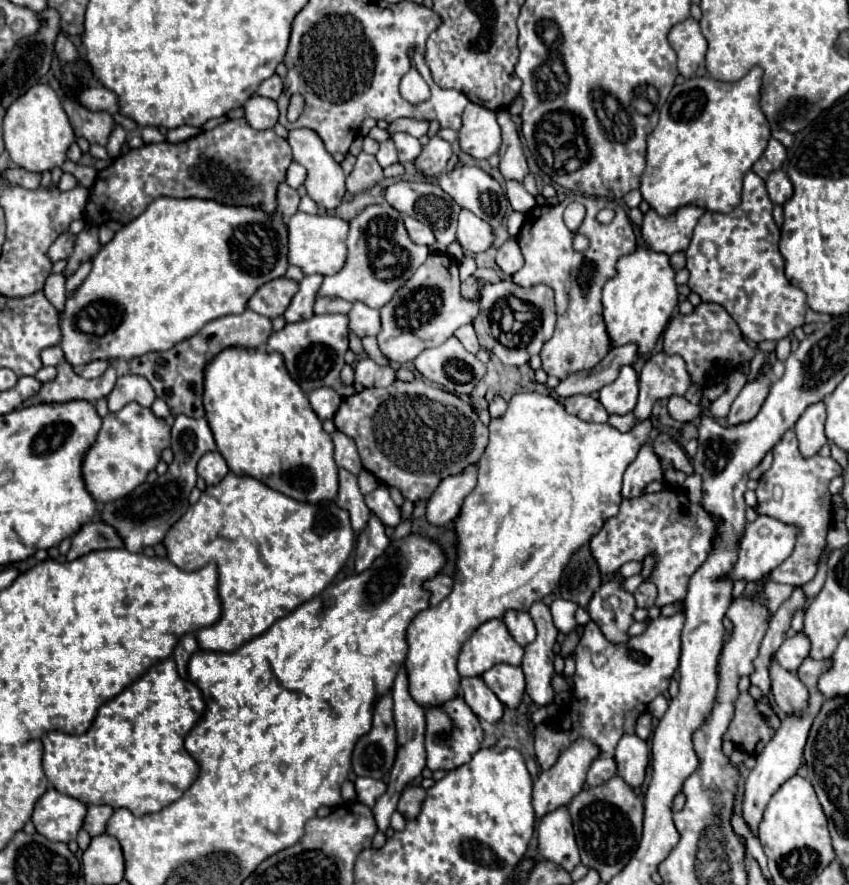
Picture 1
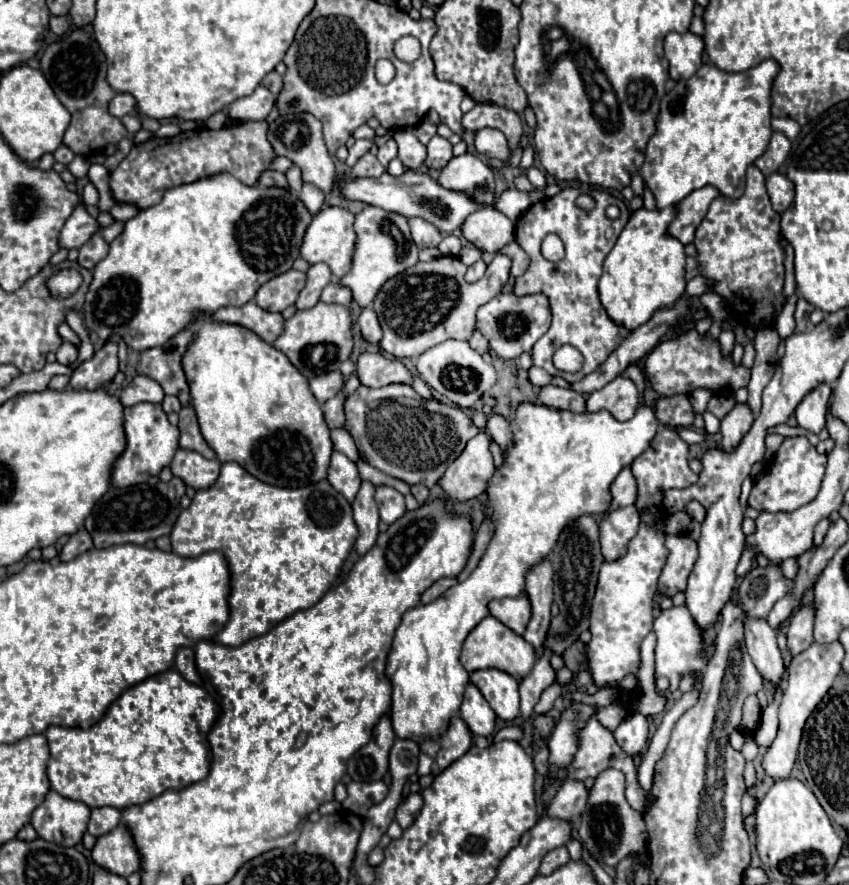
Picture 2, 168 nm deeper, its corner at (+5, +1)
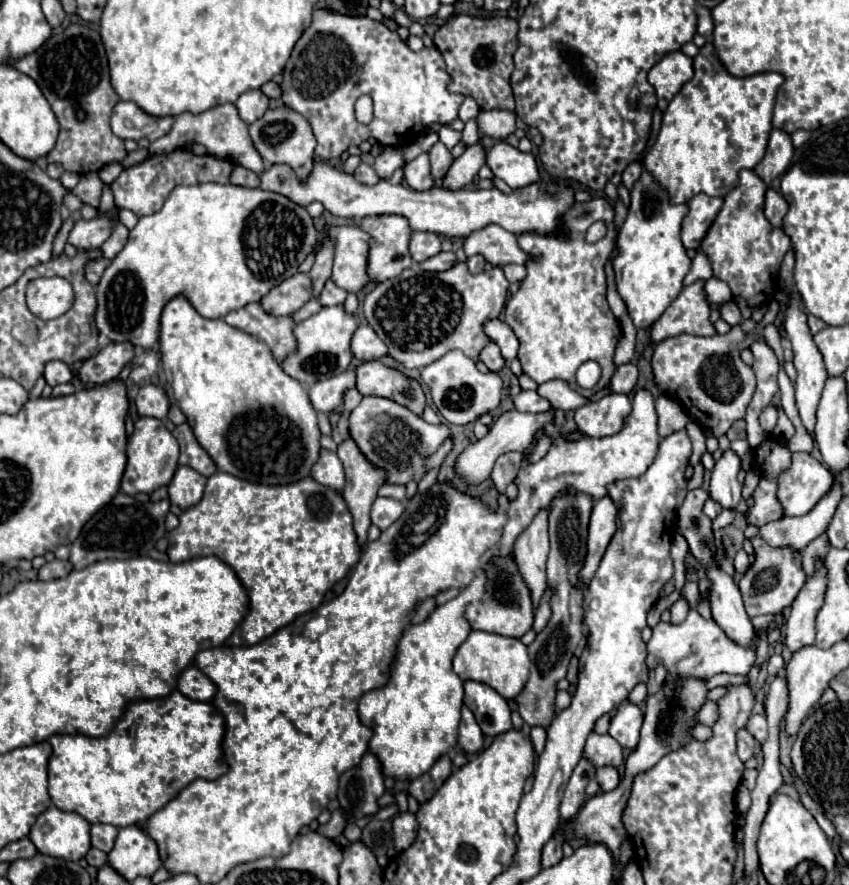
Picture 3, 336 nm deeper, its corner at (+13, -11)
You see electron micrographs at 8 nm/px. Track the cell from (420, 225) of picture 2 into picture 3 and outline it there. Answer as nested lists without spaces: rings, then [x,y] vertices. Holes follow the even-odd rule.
[[[414,232],[410,238],[410,254],[414,262],[424,262],[440,252],[440,238],[434,232]]]

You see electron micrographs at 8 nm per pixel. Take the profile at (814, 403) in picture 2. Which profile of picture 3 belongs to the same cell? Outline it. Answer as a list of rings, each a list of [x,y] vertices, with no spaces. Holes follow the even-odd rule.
[[[796,292],[790,294],[790,300],[792,300],[792,302],[788,304],[788,310],[786,310],[784,328],[786,328],[788,340],[792,342],[794,366],[796,366],[796,370],[798,370],[798,378],[796,378],[796,404],[798,404],[798,412],[800,412],[802,424],[804,424],[806,430],[812,434],[812,432],[814,432],[814,424],[816,424],[816,406],[818,406],[820,392],[822,392],[822,388],[824,388],[824,382],[826,382],[828,374],[826,374],[826,368],[824,368],[822,354],[820,354],[818,346],[814,344],[812,334],[810,334],[810,328],[808,328],[808,314],[800,308],[800,302],[796,300]]]

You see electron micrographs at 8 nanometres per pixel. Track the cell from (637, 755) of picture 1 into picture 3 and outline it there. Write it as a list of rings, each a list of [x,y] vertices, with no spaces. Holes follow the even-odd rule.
[[[626,698],[616,706],[616,712],[610,718],[608,734],[616,738],[624,748],[632,750],[636,748],[640,738],[640,724],[642,724],[642,710]]]

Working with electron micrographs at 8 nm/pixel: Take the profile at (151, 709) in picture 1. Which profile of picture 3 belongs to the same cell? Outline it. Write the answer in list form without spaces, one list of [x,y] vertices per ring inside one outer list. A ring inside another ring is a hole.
[[[172,692],[170,696],[166,698],[156,698],[156,700],[142,700],[142,702],[134,702],[128,706],[124,718],[116,724],[116,728],[102,736],[102,738],[87,737],[82,734],[56,734],[50,738],[50,744],[54,748],[52,752],[52,758],[50,758],[50,764],[48,764],[48,790],[50,790],[50,798],[52,802],[58,806],[50,806],[46,812],[42,812],[36,820],[36,824],[32,826],[30,830],[30,840],[34,842],[34,846],[38,848],[40,854],[48,854],[48,856],[54,856],[54,858],[64,858],[64,860],[80,860],[86,856],[86,852],[92,848],[90,844],[90,824],[112,824],[112,826],[132,826],[132,824],[138,824],[138,822],[146,822],[154,812],[158,812],[160,808],[164,808],[170,800],[174,800],[188,784],[192,784],[194,780],[198,778],[204,778],[204,780],[216,780],[220,778],[222,774],[228,772],[228,764],[226,764],[226,758],[224,752],[222,752],[222,740],[224,740],[224,732],[226,732],[226,722],[224,722],[224,716],[220,710],[216,710],[212,704],[208,702],[196,702],[196,700],[190,700],[186,698],[184,694],[180,692]]]

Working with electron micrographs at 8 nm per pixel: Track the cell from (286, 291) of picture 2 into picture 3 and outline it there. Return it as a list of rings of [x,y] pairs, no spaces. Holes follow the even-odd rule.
[[[296,272],[292,278],[284,280],[276,288],[272,288],[260,304],[266,312],[274,316],[290,316],[300,310],[312,298],[312,278],[310,274]]]

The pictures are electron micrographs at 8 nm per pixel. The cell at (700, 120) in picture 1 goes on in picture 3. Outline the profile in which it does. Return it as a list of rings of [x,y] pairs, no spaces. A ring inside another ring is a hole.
[[[710,40],[700,48],[692,62],[694,78],[686,82],[668,104],[662,118],[660,134],[650,152],[644,156],[644,168],[652,172],[652,176],[656,176],[656,182],[668,188],[670,200],[674,204],[684,204],[700,192],[708,196],[726,196],[738,184],[738,172],[744,168],[744,154],[746,168],[754,168],[762,160],[772,130],[772,108],[778,88],[784,82],[784,76],[778,72],[762,72],[746,78],[732,76],[718,60],[718,54]]]

